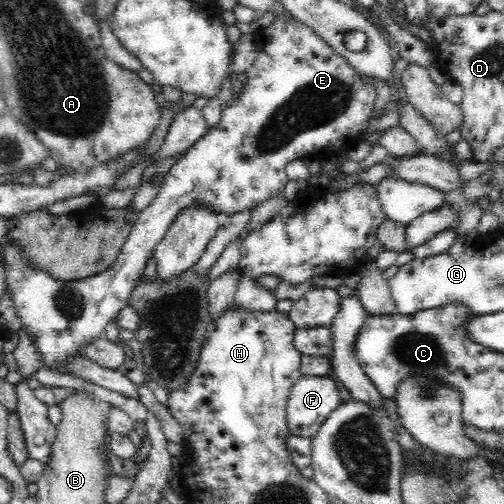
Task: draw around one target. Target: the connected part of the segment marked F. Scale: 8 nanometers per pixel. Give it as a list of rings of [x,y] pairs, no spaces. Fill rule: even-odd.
[[[300,377],[290,389],[285,410],[289,434],[312,438],[341,403],[330,377]]]

